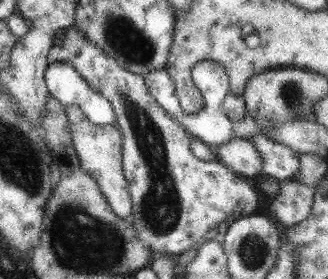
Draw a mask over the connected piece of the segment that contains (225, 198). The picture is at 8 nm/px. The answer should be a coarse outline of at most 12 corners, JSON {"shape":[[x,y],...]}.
{"shape":[[76,25],[61,38],[111,102],[131,223],[180,256],[258,193]]}

